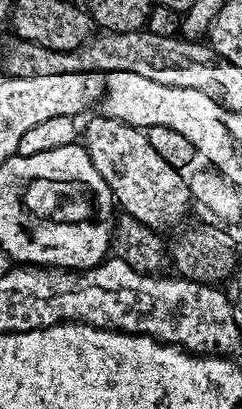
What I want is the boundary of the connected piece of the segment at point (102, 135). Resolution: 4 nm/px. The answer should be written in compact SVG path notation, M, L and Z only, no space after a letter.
M97 118L84 127L84 146L92 165L96 165L96 173L104 177L115 204L153 231L166 233L169 227L177 228L186 210L192 207L190 184L183 172L168 165L168 161L148 145L145 130L129 127L118 119Z

